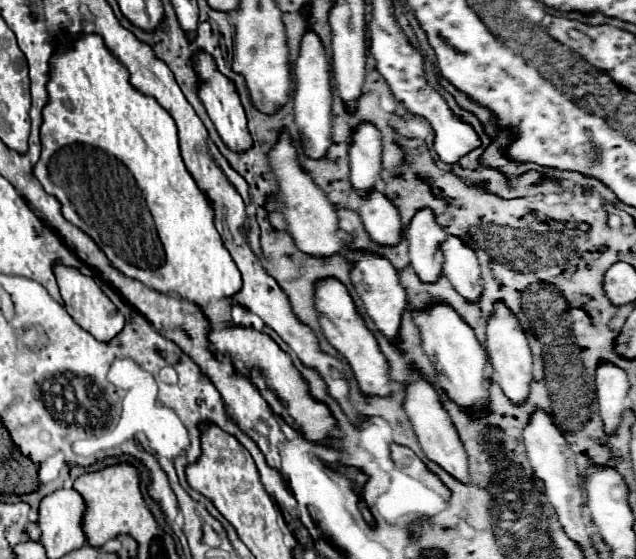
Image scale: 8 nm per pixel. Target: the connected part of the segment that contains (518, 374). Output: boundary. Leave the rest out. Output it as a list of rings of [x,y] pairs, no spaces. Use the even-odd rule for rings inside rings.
[[[502,300],[494,302],[494,310],[486,324],[486,352],[488,352],[490,364],[494,366],[492,380],[502,386],[504,394],[512,402],[518,402],[518,404],[524,402],[524,398],[528,396],[528,390],[530,390],[530,380],[532,380],[532,354],[530,354],[530,346],[528,346],[526,334],[520,326],[518,318]]]

